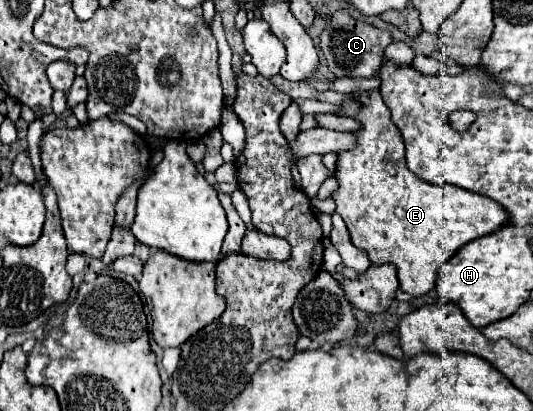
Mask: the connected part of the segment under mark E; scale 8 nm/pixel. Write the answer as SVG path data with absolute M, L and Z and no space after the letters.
M357 91L355 99L347 99L341 105L343 115L357 119L363 127L355 133L357 147L353 151L339 153L335 177L339 181L339 189L333 193L337 203L337 213L343 217L355 247L367 253L373 265L391 263L397 267L397 277L401 283L401 291L409 297L421 297L429 293L435 285L439 267L451 259L463 245L483 235L491 235L499 231L509 221L507 211L495 203L493 199L459 189L455 185L431 185L415 177L405 163L405 145L399 129L391 123L391 113L381 99L379 91Z

